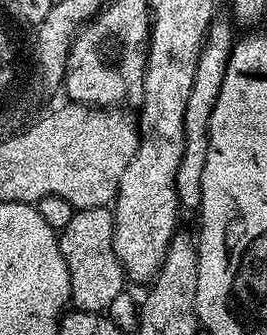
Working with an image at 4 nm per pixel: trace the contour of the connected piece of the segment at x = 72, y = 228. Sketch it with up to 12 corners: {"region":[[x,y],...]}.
{"region":[[107,207],[58,232],[70,302],[106,312],[125,276]]}

